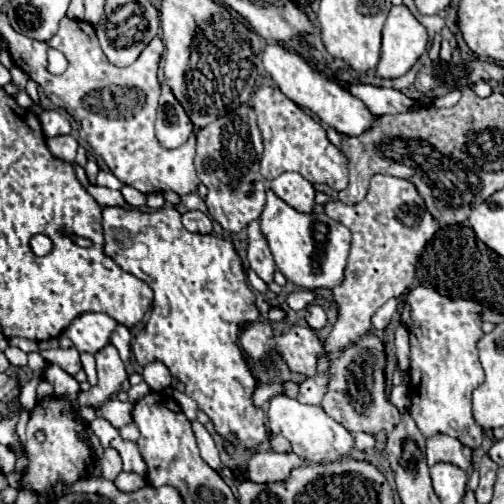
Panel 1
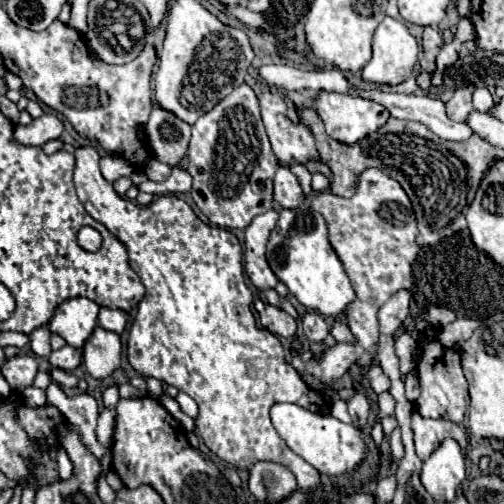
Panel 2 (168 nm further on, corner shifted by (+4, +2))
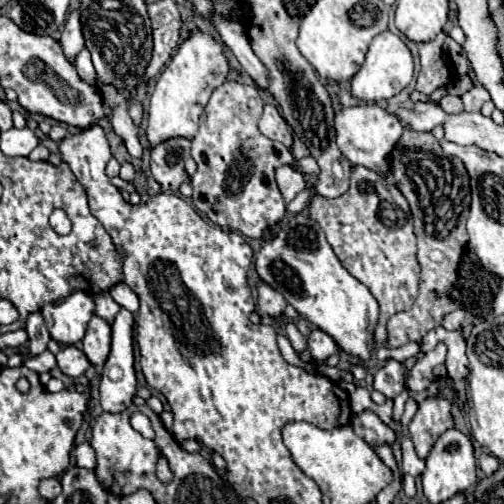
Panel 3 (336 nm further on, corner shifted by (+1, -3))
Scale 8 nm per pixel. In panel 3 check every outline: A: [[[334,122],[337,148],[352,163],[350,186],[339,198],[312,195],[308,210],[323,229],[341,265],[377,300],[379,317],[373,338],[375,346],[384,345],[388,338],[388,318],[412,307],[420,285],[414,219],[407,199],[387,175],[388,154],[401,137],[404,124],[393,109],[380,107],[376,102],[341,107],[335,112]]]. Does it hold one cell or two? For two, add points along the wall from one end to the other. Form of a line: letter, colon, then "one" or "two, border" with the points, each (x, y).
A: two, border (352, 166), (361, 164), (386, 175)

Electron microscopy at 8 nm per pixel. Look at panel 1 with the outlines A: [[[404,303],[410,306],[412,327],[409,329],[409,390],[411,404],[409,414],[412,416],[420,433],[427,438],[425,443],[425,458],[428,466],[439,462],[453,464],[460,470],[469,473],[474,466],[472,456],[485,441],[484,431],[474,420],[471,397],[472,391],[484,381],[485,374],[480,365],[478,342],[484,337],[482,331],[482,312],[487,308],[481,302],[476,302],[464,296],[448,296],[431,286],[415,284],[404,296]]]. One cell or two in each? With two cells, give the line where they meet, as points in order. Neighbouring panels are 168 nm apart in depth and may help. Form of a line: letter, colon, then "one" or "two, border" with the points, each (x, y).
A: two, border (427, 439), (437, 433), (446, 433), (455, 437), (475, 452)

